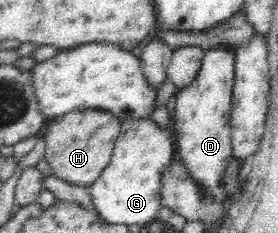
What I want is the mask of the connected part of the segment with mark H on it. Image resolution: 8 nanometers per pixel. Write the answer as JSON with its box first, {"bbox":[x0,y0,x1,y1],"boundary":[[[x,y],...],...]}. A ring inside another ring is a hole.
{"bbox":[44,109,122,188],"boundary":[[[87,109],[73,111],[58,117],[50,123],[48,131],[44,134],[44,141],[47,143],[45,148],[45,161],[51,165],[54,176],[63,180],[69,186],[79,186],[88,188],[95,183],[101,176],[103,170],[111,161],[115,142],[120,135],[122,122],[117,115],[111,114],[101,109]]]}

